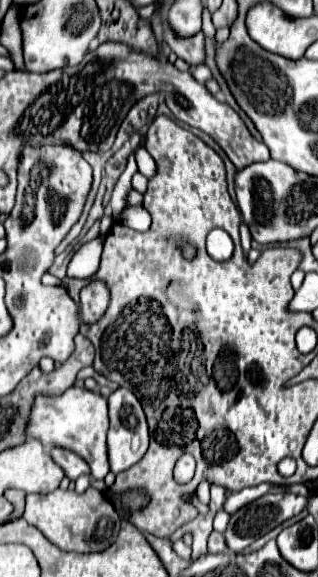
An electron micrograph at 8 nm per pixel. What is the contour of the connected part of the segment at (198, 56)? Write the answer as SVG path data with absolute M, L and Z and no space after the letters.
M163 20L163 40L169 44L169 48L183 58L187 64L203 64L205 52L203 52L203 32L191 36L191 38L181 38L173 32L173 28Z

